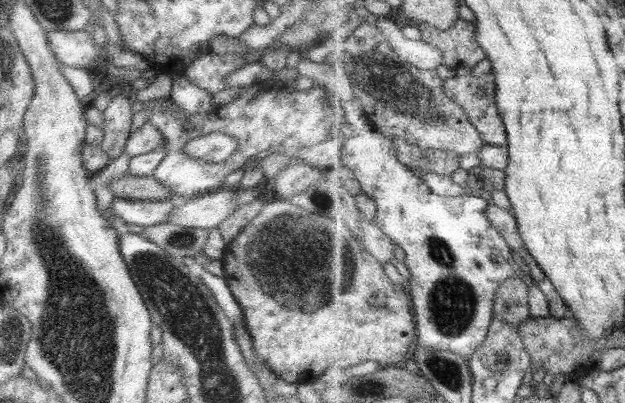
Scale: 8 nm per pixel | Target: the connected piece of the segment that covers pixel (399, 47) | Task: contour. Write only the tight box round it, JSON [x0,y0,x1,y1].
[375,17,443,70]

